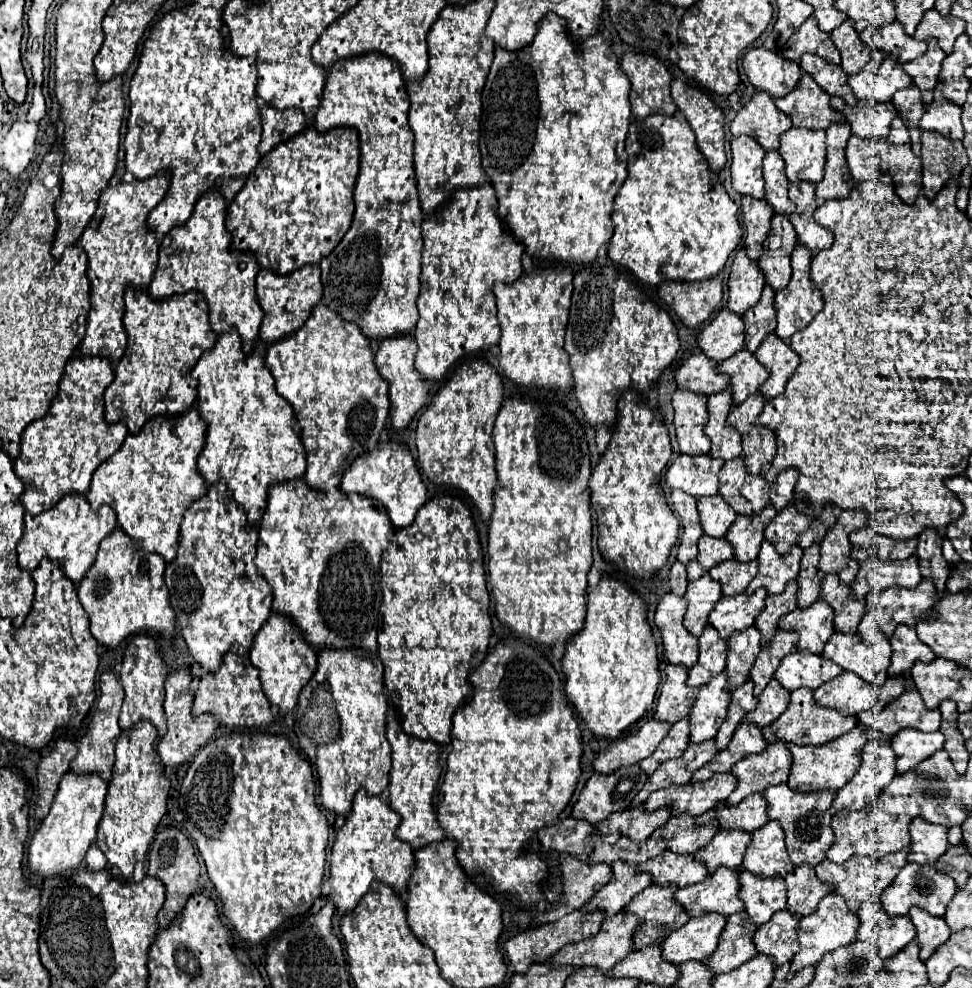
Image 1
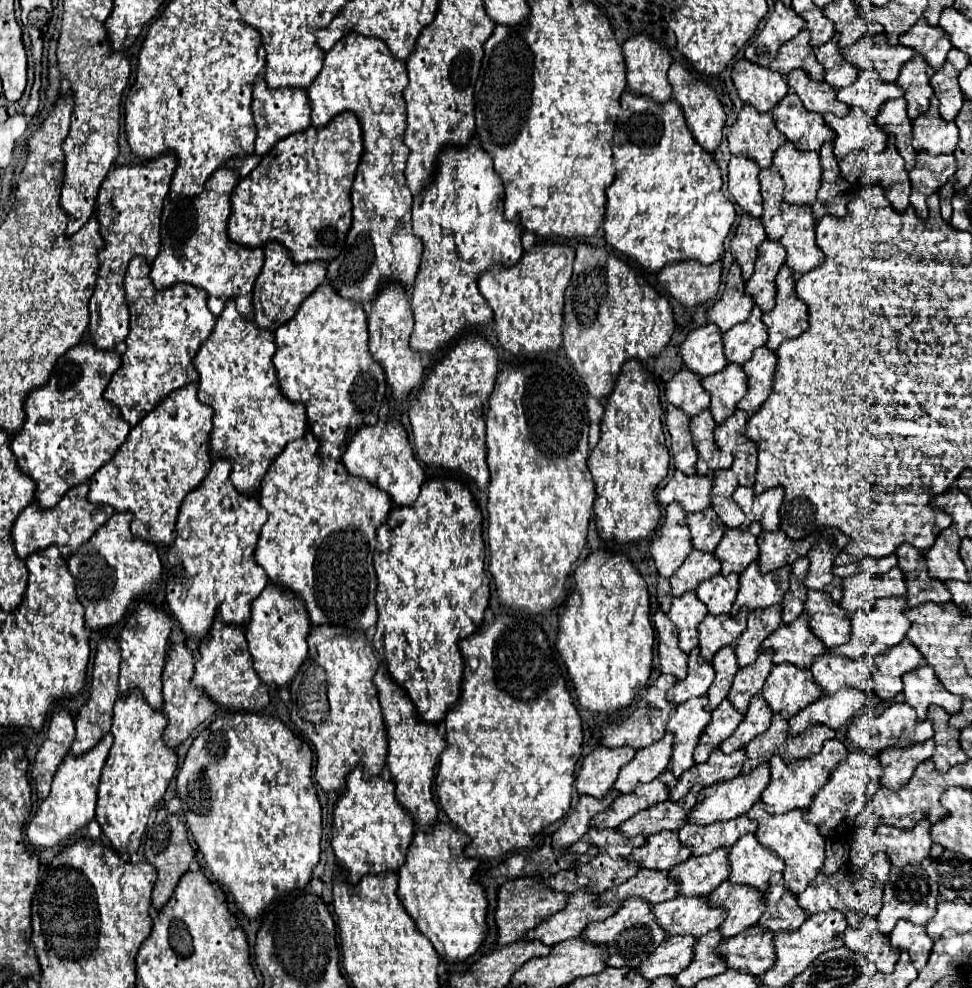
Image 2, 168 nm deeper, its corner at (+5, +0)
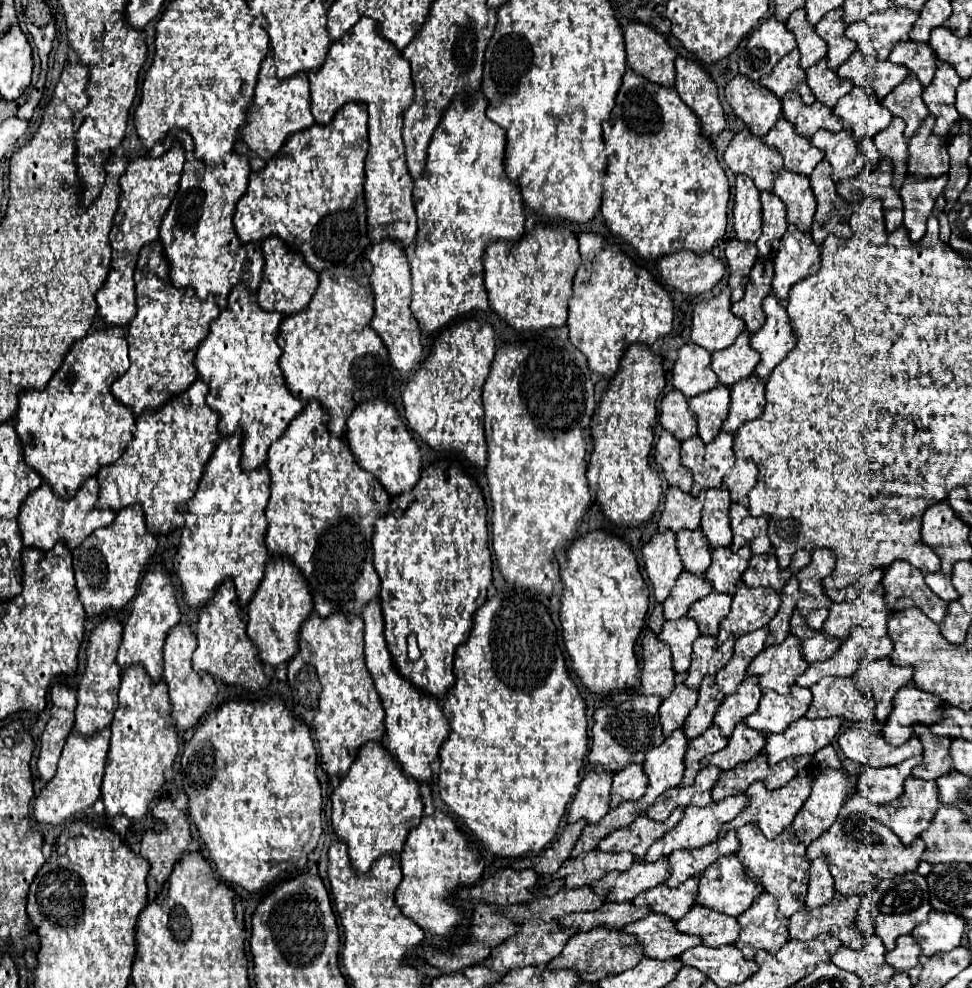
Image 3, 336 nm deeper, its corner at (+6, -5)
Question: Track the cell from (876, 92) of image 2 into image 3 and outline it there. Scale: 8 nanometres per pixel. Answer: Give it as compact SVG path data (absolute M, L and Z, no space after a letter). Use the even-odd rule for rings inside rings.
M854 87L834 107L834 113L852 129L854 139L862 141L874 137L890 125L892 113L882 105L876 95L866 93L862 87Z

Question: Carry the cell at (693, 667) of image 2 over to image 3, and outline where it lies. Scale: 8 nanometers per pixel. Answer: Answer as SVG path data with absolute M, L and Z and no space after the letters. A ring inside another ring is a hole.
M676 675L676 687L670 693L668 699L660 705L660 721L664 727L664 737L668 737L676 727L684 725L684 719L690 715L690 709L696 705L698 691L692 691L686 687L684 679L688 675Z

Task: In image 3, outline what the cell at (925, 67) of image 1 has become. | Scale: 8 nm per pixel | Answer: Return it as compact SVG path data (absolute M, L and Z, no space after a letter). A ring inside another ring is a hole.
M908 75L908 79L904 79L888 97L884 97L882 103L892 111L892 115L898 115L906 121L906 137L912 137L922 119L928 115L928 107L922 101L922 85L916 75Z

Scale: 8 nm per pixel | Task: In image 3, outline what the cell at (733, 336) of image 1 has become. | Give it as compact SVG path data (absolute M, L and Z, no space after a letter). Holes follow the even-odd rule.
M696 343L682 345L672 369L672 383L686 397L694 397L716 387L718 379L710 367L710 353Z

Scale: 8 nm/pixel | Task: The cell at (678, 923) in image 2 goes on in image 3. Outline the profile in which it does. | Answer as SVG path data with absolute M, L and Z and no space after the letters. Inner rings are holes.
M648 915L636 923L628 923L624 931L634 933L638 941L644 945L646 957L654 959L670 959L682 955L686 949L702 945L696 935L680 935L676 931L674 919L664 919L664 915Z

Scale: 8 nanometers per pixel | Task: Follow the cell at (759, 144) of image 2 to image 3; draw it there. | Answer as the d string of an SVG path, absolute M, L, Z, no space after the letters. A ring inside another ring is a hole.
M748 127L738 131L724 151L724 161L732 173L744 173L752 177L760 191L772 191L774 179L784 163L778 151L772 151L758 135L752 135Z

